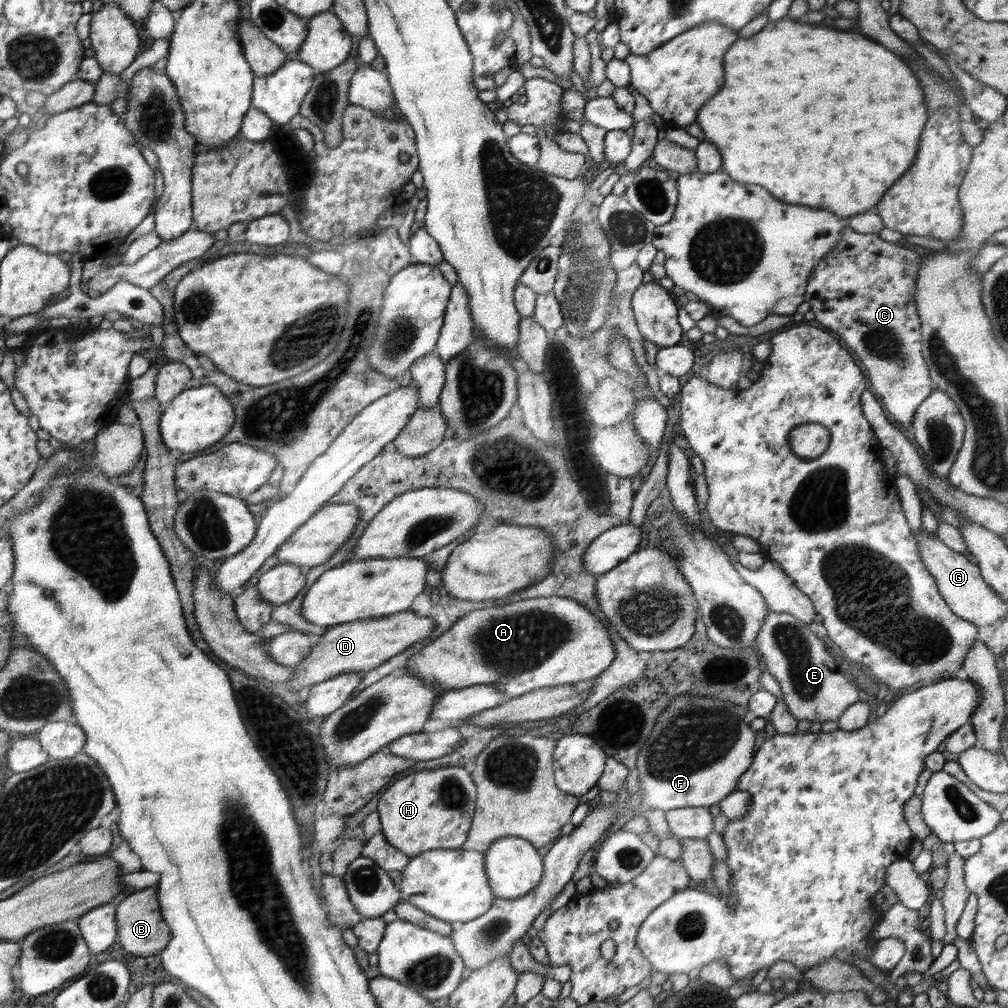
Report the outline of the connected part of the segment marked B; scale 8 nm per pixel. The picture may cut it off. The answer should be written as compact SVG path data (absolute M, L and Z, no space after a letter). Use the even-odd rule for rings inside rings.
M151 887L131 892L127 897L117 902L117 944L120 944L126 952L138 954L138 956L152 956L159 954L171 942L171 928L163 919L161 904L158 898L158 888Z

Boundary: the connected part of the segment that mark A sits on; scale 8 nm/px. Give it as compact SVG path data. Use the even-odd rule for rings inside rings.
M542 597L469 612L407 660L404 671L418 675L429 685L438 685L444 691L494 685L505 694L506 699L513 699L544 687L592 680L604 672L614 658L616 654L608 628L588 607L571 598Z

